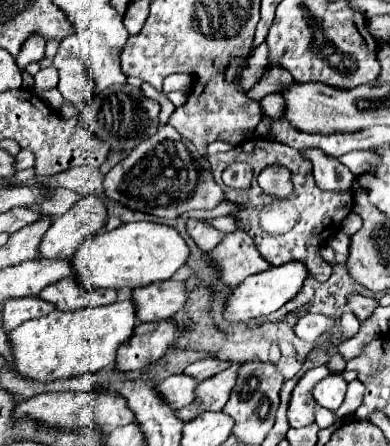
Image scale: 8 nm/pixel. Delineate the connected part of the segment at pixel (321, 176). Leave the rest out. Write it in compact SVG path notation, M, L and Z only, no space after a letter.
M320 149L302 151L302 155L312 161L314 179L320 189L324 189L324 191L352 191L354 175L348 167L336 163L334 157L328 157Z

